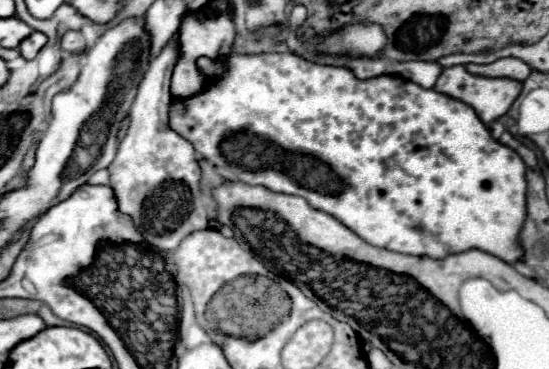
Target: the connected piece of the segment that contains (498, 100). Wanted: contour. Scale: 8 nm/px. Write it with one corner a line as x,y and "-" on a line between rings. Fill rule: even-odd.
451,66
451,68
445,68
443,74
439,76
437,80
437,86
435,90
441,92
441,94
447,94
451,98
457,98
465,104
469,104
477,116
489,126
491,122
495,122
497,118
501,118
509,108
511,104
517,100
517,96
521,94
521,82
519,80
511,80
511,78
485,78
485,76
475,76
475,74
469,74
463,66

